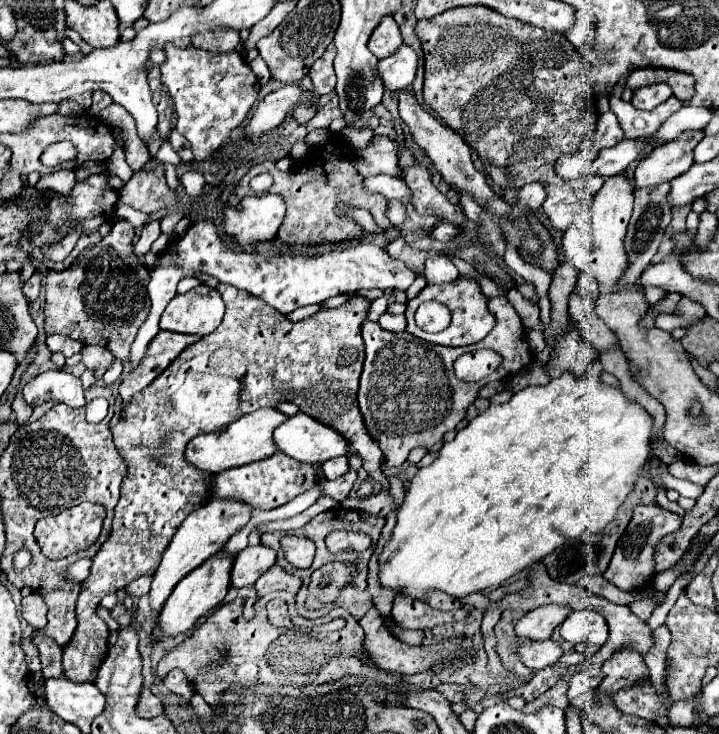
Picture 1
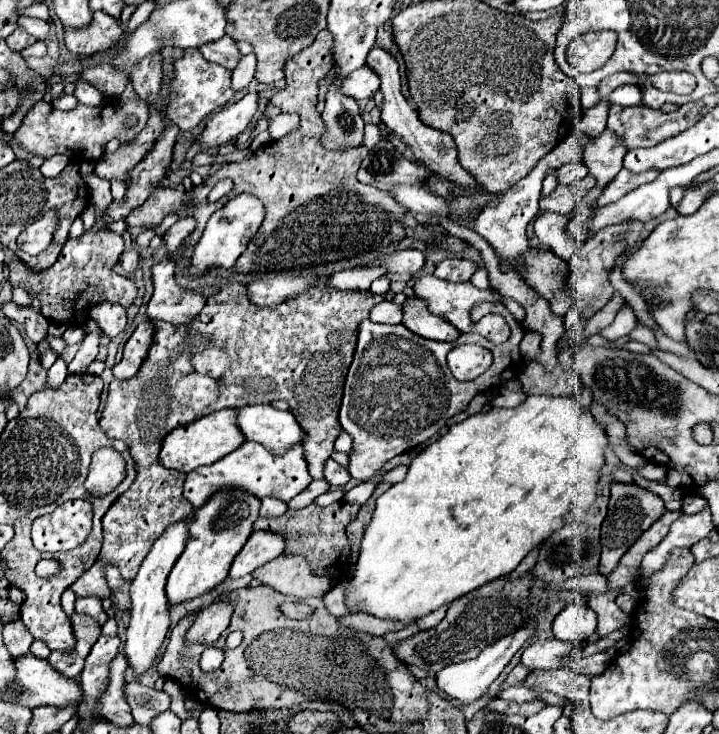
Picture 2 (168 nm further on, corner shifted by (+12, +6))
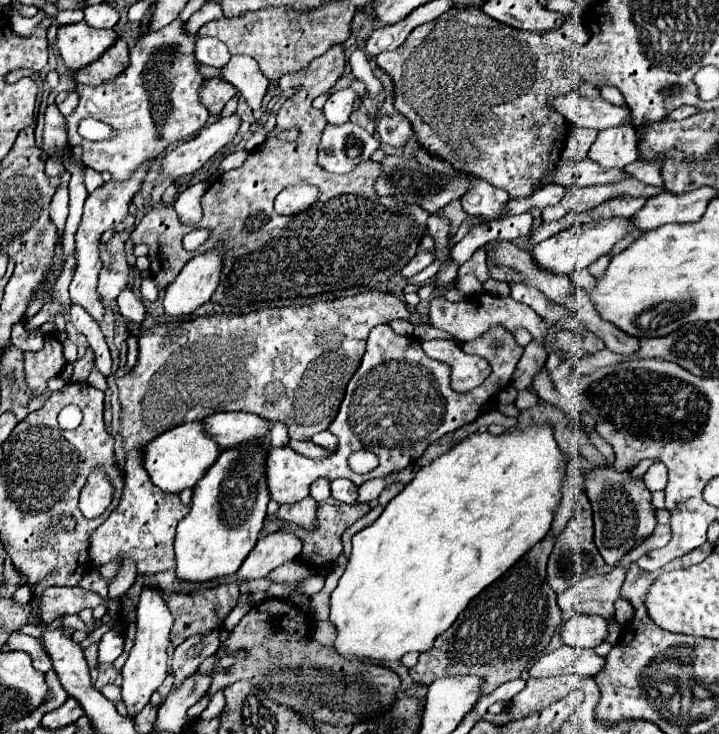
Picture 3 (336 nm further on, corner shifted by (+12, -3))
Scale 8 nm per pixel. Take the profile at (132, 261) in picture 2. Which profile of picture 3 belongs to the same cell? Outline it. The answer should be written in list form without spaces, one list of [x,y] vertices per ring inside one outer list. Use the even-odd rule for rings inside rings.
[[[124,289],[118,295],[116,303],[118,303],[118,309],[120,309],[120,313],[122,313],[124,319],[132,321],[136,327],[142,327],[142,321],[146,319],[146,307],[142,305],[142,301],[132,291]]]

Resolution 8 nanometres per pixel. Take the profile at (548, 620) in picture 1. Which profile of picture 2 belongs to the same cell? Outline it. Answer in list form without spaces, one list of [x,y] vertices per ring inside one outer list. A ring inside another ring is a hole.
[[[532,616],[532,618],[526,620],[516,632],[512,632],[512,634],[508,634],[508,636],[496,640],[496,642],[490,644],[488,648],[484,648],[478,658],[466,660],[466,662],[460,662],[460,664],[450,664],[450,666],[442,668],[442,670],[436,674],[436,680],[438,680],[440,690],[442,690],[446,696],[456,698],[456,700],[466,702],[466,704],[478,700],[478,698],[490,688],[490,684],[498,678],[498,674],[504,670],[504,666],[512,660],[512,656],[524,646],[524,642],[534,636],[534,632],[536,632],[536,618]]]

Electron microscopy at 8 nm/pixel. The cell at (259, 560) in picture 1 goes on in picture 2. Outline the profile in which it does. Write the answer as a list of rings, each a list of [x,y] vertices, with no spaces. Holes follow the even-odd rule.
[[[252,532],[244,548],[236,554],[230,566],[230,578],[242,578],[252,574],[258,566],[280,556],[284,550],[284,538],[274,532]]]

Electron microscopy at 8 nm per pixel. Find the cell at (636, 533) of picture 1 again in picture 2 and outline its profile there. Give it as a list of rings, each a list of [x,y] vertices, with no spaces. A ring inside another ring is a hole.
[[[614,484],[610,490],[610,504],[608,504],[608,516],[602,522],[602,558],[600,558],[600,568],[598,572],[608,576],[624,552],[646,532],[662,514],[666,512],[666,506],[660,496],[652,494],[650,490],[638,488],[634,484]]]

